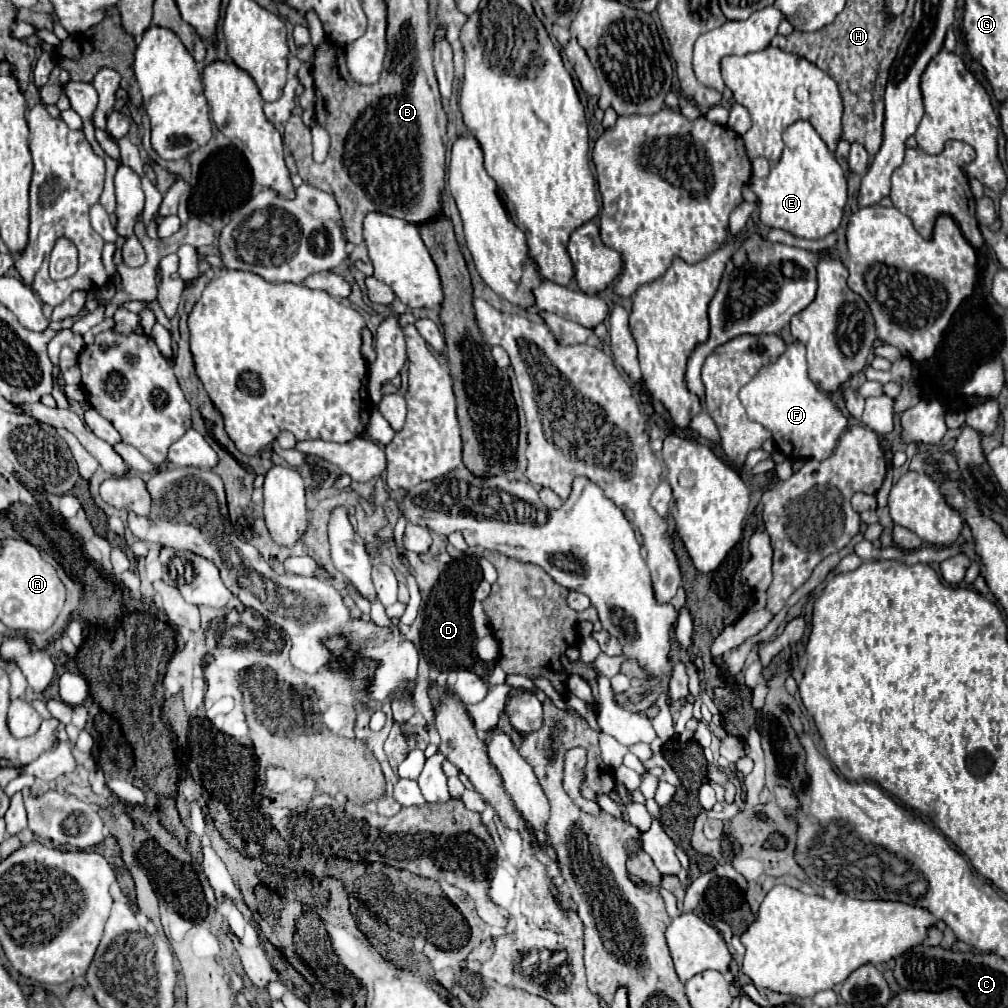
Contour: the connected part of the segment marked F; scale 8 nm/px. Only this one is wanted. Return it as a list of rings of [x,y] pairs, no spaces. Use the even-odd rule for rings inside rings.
[[[798,341],[790,343],[788,349],[786,349],[786,353],[776,363],[762,367],[760,373],[750,383],[746,383],[740,389],[740,401],[746,407],[748,419],[764,425],[772,433],[776,449],[784,457],[788,457],[792,461],[794,459],[808,459],[808,455],[812,459],[818,459],[818,461],[828,459],[832,455],[832,451],[834,451],[840,435],[848,427],[847,418],[832,403],[832,399],[828,395],[824,395],[822,391],[818,391],[818,387],[810,381],[808,367],[806,367],[806,351],[804,351],[804,345],[798,343]]]

